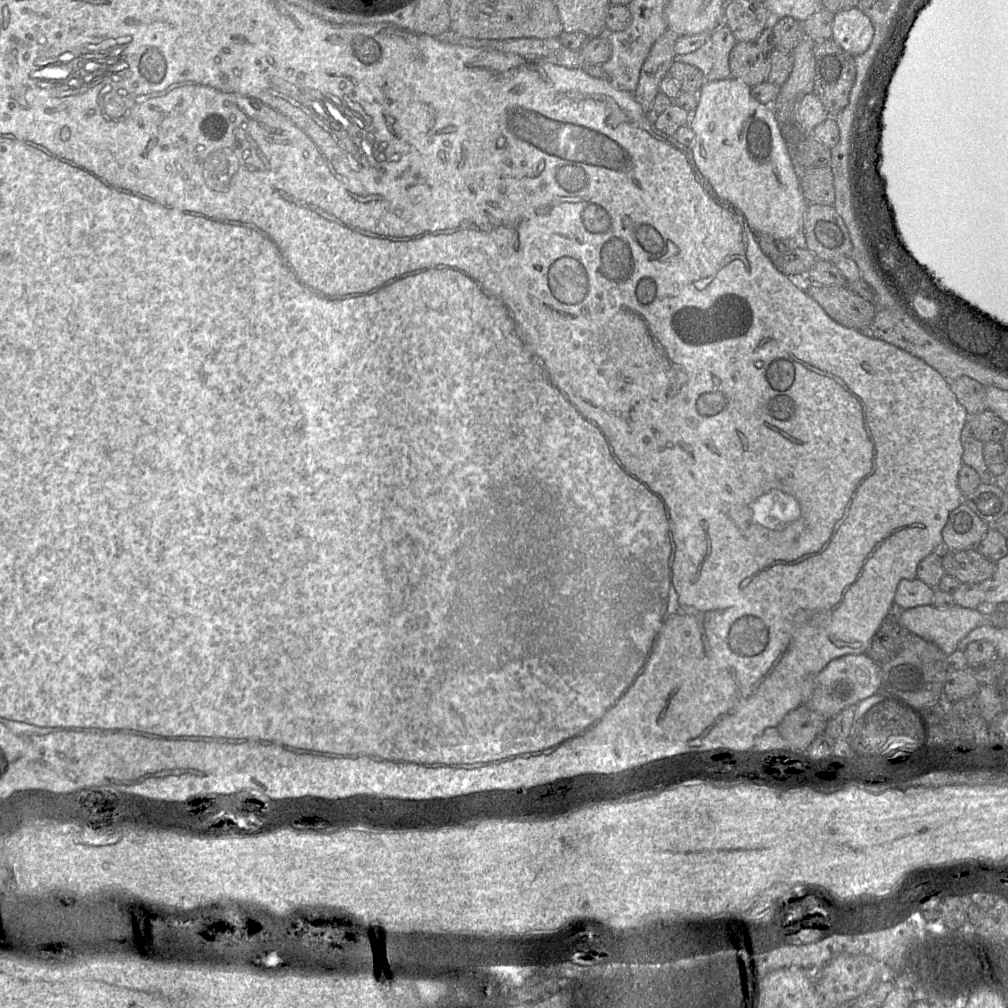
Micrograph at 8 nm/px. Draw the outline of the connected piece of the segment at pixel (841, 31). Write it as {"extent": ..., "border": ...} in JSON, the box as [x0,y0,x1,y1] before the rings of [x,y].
{"extent":[832,6,873,55],"border":[[[857,6],[834,14],[832,39],[851,55],[864,53],[873,34],[870,19]]]}

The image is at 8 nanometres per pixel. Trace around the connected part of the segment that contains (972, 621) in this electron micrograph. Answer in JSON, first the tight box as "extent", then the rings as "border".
{"extent":[899,605,983,656],"border":[[[924,605],[904,610],[899,623],[913,635],[936,644],[949,656],[969,632],[983,626],[983,613],[957,605],[952,608]]]}

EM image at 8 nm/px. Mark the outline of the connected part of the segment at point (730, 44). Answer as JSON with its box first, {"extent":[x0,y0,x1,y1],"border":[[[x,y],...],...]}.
{"extent":[676,25,736,81],"border":[[[720,25],[700,48],[691,53],[676,55],[676,60],[699,68],[706,81],[728,79],[732,77],[729,55],[736,42],[730,28]]]}

